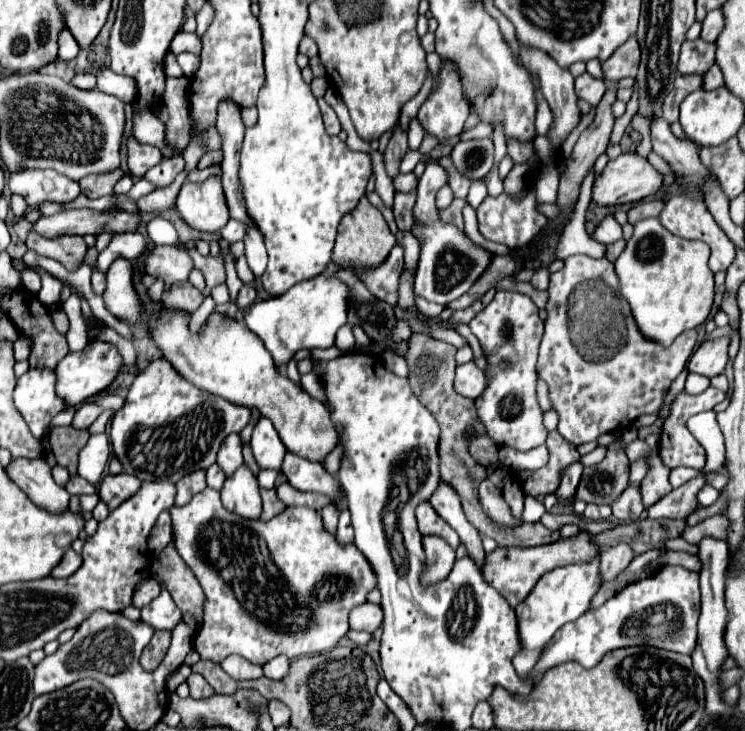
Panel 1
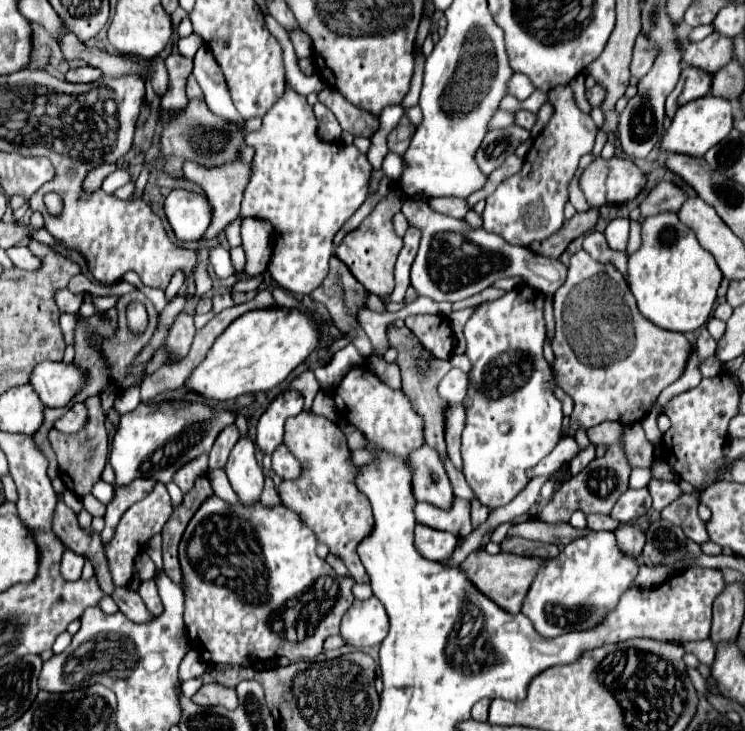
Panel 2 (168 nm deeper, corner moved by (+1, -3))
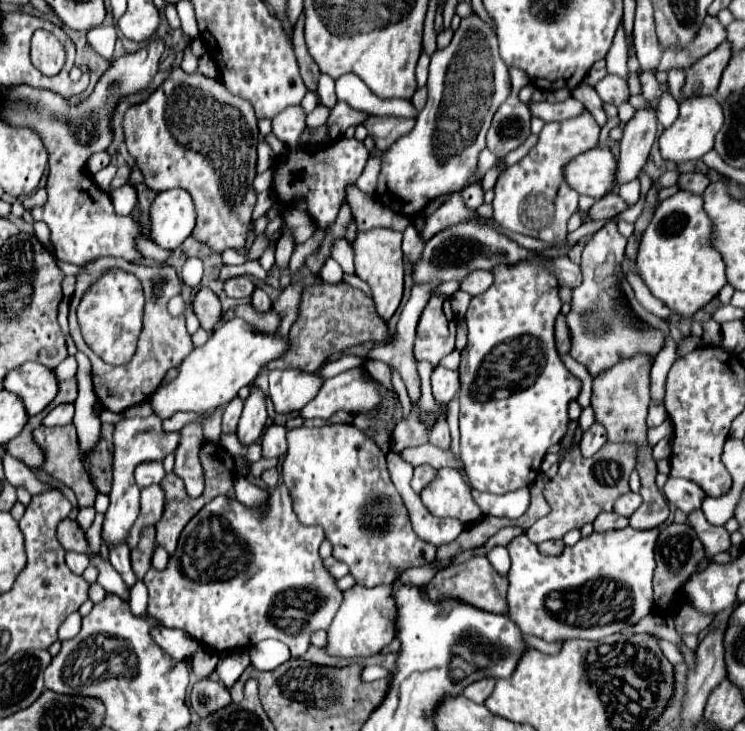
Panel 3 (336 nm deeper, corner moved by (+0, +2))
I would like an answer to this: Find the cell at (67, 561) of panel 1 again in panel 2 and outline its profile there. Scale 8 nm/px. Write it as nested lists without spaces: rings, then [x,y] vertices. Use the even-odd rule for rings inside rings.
[[[66,549],[64,557],[62,557],[62,565],[60,565],[62,577],[68,581],[78,581],[82,575],[82,567],[84,567],[84,559],[80,555],[72,553],[70,549]]]

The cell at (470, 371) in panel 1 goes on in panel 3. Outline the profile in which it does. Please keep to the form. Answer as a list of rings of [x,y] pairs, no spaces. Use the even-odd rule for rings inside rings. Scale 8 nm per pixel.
[[[437,366],[431,376],[433,384],[433,396],[439,402],[449,402],[459,392],[459,374],[455,370],[447,370],[443,366]]]

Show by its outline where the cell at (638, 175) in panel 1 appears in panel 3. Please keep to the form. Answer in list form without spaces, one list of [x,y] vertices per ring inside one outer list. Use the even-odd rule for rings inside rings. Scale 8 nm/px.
[[[593,148],[585,154],[579,154],[565,168],[567,182],[579,192],[593,196],[595,200],[603,198],[615,188],[617,158],[609,148]]]

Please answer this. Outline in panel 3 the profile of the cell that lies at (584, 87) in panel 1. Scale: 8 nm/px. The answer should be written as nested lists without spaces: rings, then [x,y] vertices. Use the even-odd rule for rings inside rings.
[[[607,74],[603,80],[599,80],[595,84],[595,90],[597,90],[597,94],[599,94],[599,98],[603,102],[609,102],[609,104],[615,104],[615,106],[623,104],[627,100],[627,96],[629,96],[627,82],[621,80],[615,74]]]

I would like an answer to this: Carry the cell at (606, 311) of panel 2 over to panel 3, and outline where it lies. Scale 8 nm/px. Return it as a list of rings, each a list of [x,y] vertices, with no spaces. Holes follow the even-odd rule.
[[[615,222],[605,224],[589,238],[581,254],[583,282],[581,286],[573,288],[571,310],[565,316],[569,334],[571,334],[569,356],[581,362],[593,378],[607,372],[611,366],[619,364],[621,360],[633,358],[637,354],[643,354],[649,358],[649,362],[655,362],[655,356],[665,346],[665,332],[637,318],[627,306],[627,296],[623,294],[623,288],[619,282],[623,278],[621,264],[623,264],[625,244],[627,244],[627,238],[623,238],[617,232]]]

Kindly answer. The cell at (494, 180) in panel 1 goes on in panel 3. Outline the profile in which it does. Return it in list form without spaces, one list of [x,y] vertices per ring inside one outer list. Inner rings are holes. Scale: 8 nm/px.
[[[477,12],[461,18],[449,46],[431,54],[427,104],[417,114],[415,128],[383,156],[377,184],[379,200],[399,214],[415,216],[429,200],[463,190],[477,174],[479,152],[485,148],[491,118],[509,94],[509,66],[499,56],[495,30]]]

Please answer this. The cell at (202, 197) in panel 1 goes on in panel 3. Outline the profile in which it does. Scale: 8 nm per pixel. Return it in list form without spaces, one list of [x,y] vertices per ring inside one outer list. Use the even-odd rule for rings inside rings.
[[[187,190],[159,192],[151,204],[151,240],[163,248],[177,248],[191,236],[195,222],[197,214]]]

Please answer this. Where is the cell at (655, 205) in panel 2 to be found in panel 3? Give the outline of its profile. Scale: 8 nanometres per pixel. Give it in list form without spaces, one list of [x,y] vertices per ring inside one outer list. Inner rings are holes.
[[[699,172],[679,174],[679,180],[677,180],[677,186],[681,190],[691,192],[691,194],[703,194],[703,190],[707,188],[707,184],[709,184],[709,178],[705,174],[699,174]]]

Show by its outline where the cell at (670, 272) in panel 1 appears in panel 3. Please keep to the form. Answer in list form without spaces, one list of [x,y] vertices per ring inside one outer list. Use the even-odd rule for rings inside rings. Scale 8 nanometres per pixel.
[[[683,190],[657,206],[647,230],[643,232],[637,254],[639,276],[651,294],[679,318],[693,318],[695,312],[707,306],[727,282],[723,258],[717,250],[711,250],[707,242],[709,236],[711,220],[703,214],[701,196]]]

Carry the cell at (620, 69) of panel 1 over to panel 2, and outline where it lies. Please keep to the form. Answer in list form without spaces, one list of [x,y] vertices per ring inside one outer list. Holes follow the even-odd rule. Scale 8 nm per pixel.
[[[638,35],[636,45],[634,45],[634,57],[632,57],[632,65],[630,71],[634,77],[642,77],[646,75],[646,71],[650,71],[650,67],[654,65],[654,55],[658,55],[658,51],[654,51],[654,43],[650,43],[646,39],[646,35]]]

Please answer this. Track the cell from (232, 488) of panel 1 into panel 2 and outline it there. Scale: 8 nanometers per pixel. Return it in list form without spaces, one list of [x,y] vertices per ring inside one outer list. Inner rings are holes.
[[[250,435],[238,439],[224,471],[242,503],[252,505],[260,499],[264,487],[264,473],[256,461],[256,445]]]

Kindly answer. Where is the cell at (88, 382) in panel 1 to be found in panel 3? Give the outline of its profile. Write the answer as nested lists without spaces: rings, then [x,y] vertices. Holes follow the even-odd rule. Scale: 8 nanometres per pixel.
[[[27,362],[7,374],[5,390],[19,394],[27,406],[29,416],[41,412],[59,392],[59,380],[55,372],[37,362]]]

